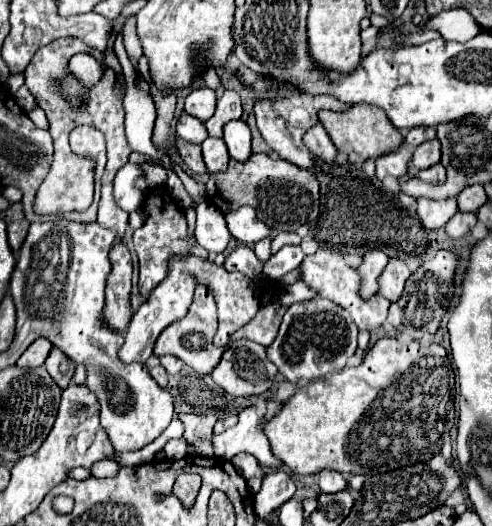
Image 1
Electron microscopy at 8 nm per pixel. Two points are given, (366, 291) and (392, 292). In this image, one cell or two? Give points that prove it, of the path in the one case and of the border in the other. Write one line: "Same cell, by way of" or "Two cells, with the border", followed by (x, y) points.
Two cells, with the border (378, 293), (378, 291), (380, 290), (380, 275), (383, 273), (383, 270), (387, 267), (388, 261), (390, 259)

